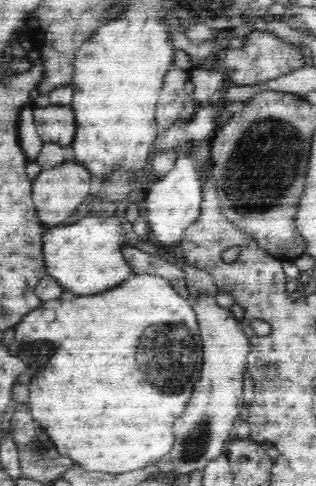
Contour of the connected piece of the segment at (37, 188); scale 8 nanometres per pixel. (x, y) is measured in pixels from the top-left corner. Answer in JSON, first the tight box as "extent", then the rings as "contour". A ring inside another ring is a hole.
{"extent":[32,161,92,227],"contour":[[[64,161],[50,169],[43,169],[33,180],[32,198],[37,217],[46,227],[59,226],[76,213],[76,209],[90,196],[92,174],[80,162]]]}

